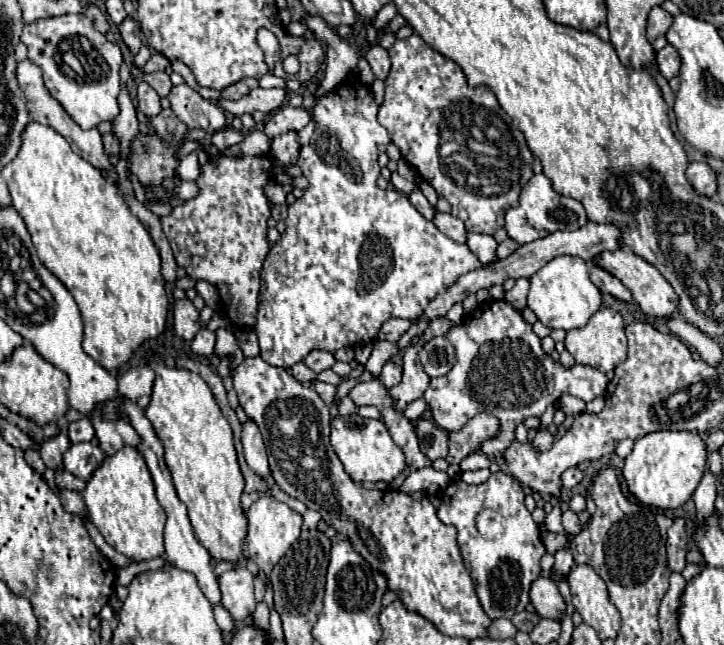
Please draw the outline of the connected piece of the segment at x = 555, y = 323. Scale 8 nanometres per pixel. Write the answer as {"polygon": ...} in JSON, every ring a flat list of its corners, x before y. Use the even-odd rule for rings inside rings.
{"polygon":[[560,255,544,265,530,279,528,307,536,313,538,321,542,321,550,329,578,329,588,323,588,319,600,309,602,295,600,289,588,277,588,265,580,257]]}

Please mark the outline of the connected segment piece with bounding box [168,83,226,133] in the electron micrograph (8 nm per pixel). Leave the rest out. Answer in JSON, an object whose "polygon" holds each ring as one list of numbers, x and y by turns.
{"polygon":[[186,83,172,87,168,99,176,117,190,129,206,129,208,133,214,133,226,127,224,111,214,101,200,97,200,93]]}

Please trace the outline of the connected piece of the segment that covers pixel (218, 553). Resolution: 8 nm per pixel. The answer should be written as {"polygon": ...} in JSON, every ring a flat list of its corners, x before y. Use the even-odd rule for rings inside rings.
{"polygon":[[154,353,146,355,146,363,156,373,146,417,164,445,164,459,176,493,188,507,198,541,214,559,236,563,242,557,242,543,246,539,246,517,240,509,244,477,236,461,232,429,218,409,210,387,198,373,168,367]]}

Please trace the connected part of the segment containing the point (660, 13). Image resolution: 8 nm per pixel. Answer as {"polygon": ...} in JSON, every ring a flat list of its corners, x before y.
{"polygon":[[654,7,648,15,648,41,654,41,656,37,666,35,670,25,672,25,672,15,662,7]]}

